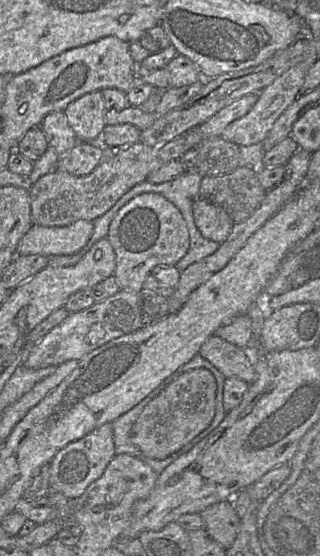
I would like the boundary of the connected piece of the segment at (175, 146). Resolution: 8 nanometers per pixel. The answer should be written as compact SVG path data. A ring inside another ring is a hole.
M194 128L159 146L149 146L139 141L121 148L104 147L97 167L84 176L75 176L55 168L29 189L32 224L66 226L79 220L93 221L106 213L136 184L147 180L153 172L169 161L179 159L201 141L201 133L198 128Z

